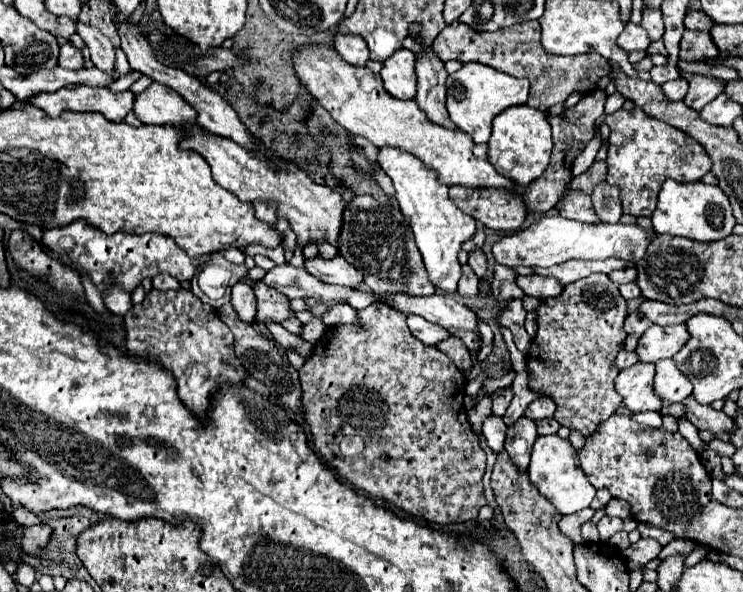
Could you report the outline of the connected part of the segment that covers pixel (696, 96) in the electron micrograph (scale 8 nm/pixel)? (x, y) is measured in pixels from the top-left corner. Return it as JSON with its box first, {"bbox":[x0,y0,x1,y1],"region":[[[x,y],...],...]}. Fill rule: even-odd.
{"bbox":[679,70,725,112],"region":[[[679,70],[679,74],[681,74],[681,78],[685,78],[689,82],[689,92],[683,98],[683,102],[697,112],[705,104],[715,100],[725,88],[725,82],[717,80],[717,78],[709,78],[709,76],[701,76],[701,74],[689,74],[683,70]]]}

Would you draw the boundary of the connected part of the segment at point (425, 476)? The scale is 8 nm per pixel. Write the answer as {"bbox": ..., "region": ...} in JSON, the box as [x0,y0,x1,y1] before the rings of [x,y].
{"bbox":[299,306,487,524],"region":[[[369,306],[361,312],[357,312],[359,322],[355,324],[343,324],[343,326],[331,326],[325,330],[323,338],[315,342],[313,352],[309,354],[309,358],[305,358],[305,364],[299,370],[299,380],[301,380],[301,388],[303,388],[303,418],[311,430],[313,436],[313,444],[317,446],[317,450],[321,452],[321,456],[337,470],[337,474],[345,480],[351,482],[355,488],[367,492],[373,498],[381,498],[387,500],[399,508],[403,508],[405,512],[419,516],[427,522],[435,522],[435,524],[451,524],[451,522],[467,522],[467,520],[475,520],[481,506],[487,504],[485,496],[483,496],[483,474],[485,474],[485,452],[479,446],[477,436],[471,430],[471,424],[467,420],[467,412],[463,406],[463,398],[465,398],[465,386],[467,386],[467,378],[463,376],[463,372],[445,356],[441,354],[435,346],[425,346],[423,342],[419,342],[417,338],[413,338],[413,334],[409,334],[407,328],[407,316],[399,314],[397,310],[389,310],[389,306]]]}

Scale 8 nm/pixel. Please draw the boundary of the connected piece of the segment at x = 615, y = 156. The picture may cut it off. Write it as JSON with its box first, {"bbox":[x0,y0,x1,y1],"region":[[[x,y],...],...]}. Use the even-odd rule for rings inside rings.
{"bbox":[605,108,711,216],"region":[[[641,108],[617,110],[605,118],[611,128],[607,154],[607,184],[619,188],[623,214],[651,216],[657,204],[661,184],[671,178],[675,182],[699,182],[711,170],[711,158],[705,148],[685,132],[649,118]]]}

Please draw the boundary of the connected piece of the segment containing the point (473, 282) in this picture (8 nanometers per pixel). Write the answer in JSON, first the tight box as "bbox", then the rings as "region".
{"bbox":[457,264,479,298],"region":[[[463,264],[461,266],[461,280],[459,280],[459,288],[457,292],[463,296],[463,298],[475,298],[477,292],[479,292],[479,278],[475,276],[475,272],[471,270],[469,264]]]}

